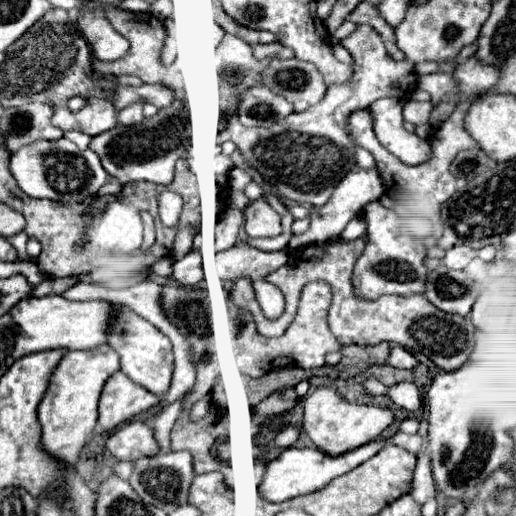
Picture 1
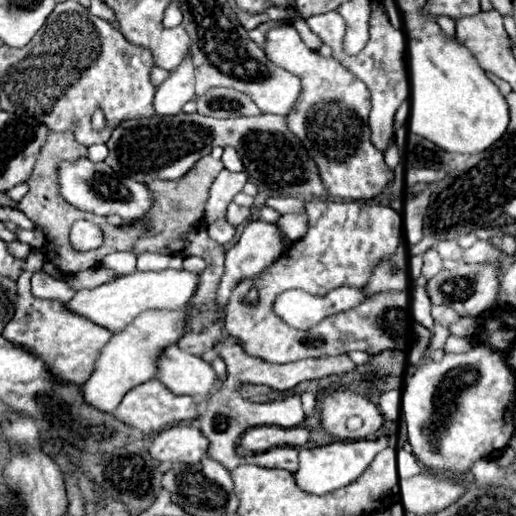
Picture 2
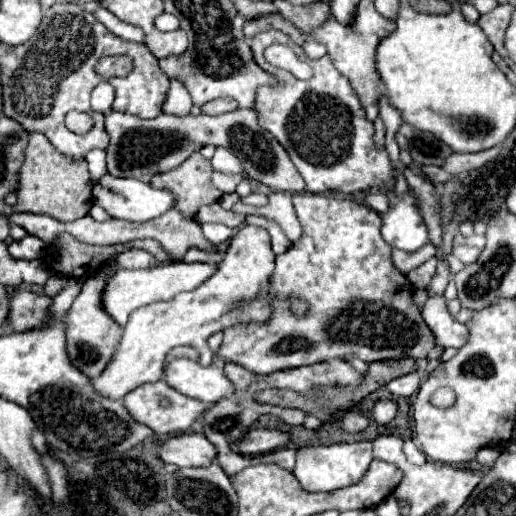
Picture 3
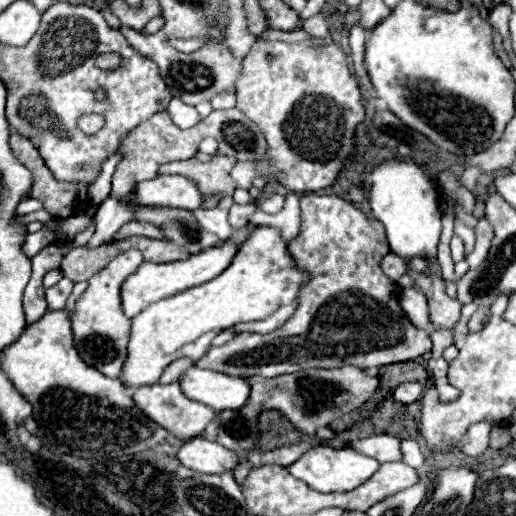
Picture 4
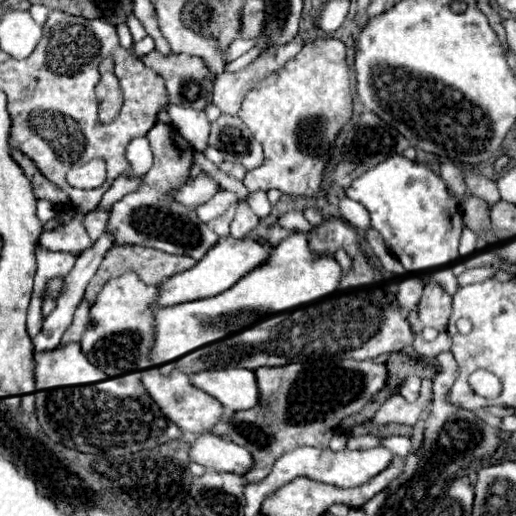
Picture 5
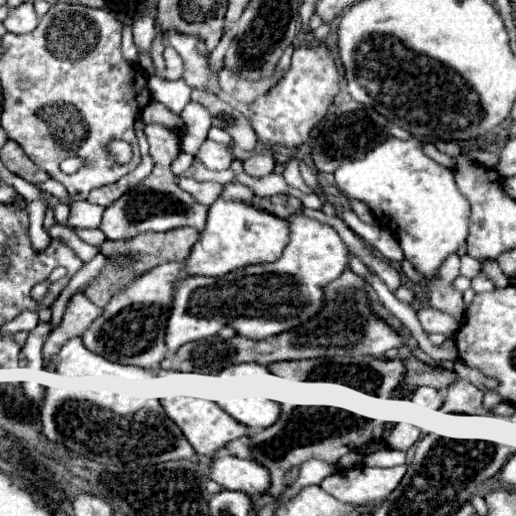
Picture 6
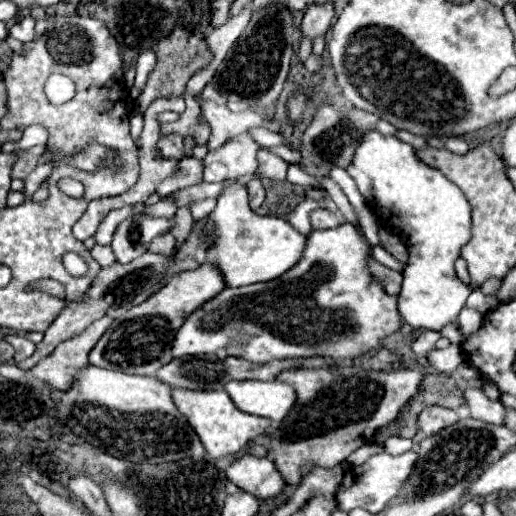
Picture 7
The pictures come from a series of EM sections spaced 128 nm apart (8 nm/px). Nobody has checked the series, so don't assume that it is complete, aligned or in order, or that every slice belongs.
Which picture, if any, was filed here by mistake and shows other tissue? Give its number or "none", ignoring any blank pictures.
none

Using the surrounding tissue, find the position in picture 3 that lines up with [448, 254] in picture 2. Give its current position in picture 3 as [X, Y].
[460, 253]

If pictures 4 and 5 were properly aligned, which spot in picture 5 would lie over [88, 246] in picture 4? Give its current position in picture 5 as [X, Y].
[90, 252]

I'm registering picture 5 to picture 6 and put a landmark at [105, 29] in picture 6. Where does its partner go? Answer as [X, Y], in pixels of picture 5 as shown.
[105, 45]

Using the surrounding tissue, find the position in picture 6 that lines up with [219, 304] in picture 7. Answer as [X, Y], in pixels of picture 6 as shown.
[220, 290]

